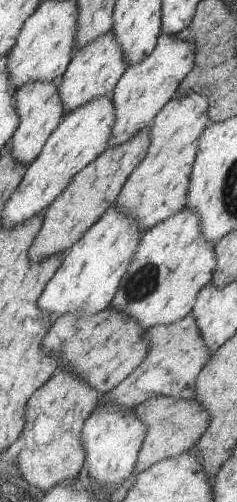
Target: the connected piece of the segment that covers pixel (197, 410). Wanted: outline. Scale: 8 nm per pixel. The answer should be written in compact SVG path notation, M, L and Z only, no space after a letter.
M195 397L191 400L151 399L135 410L136 417L147 427L146 441L140 452L136 475L153 468L161 461L180 457L191 451L207 432L210 423L210 414L202 408Z

